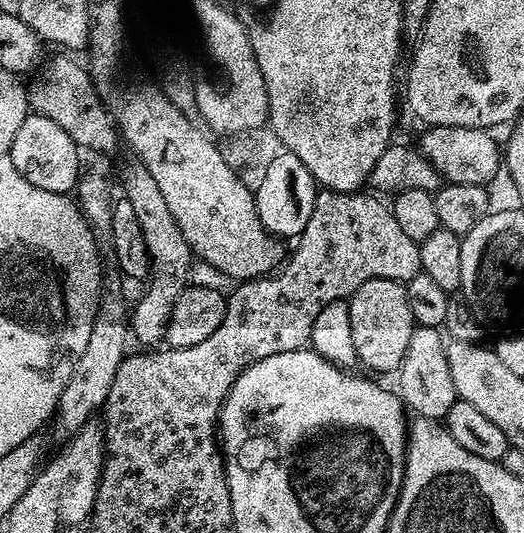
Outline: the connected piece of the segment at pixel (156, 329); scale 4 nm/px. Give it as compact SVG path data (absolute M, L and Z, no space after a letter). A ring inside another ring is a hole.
M137 159L123 169L123 189L129 207L133 207L133 215L141 227L141 235L145 239L145 247L149 258L149 273L151 286L143 293L129 313L129 333L132 338L140 341L140 346L155 347L164 340L169 315L173 311L173 303L185 288L183 276L193 262L193 254L185 235L177 227L173 215L165 203L165 195L157 188L157 182L149 175L149 171ZM155 276L155 278L153 278ZM158 341L160 341L158 343Z

